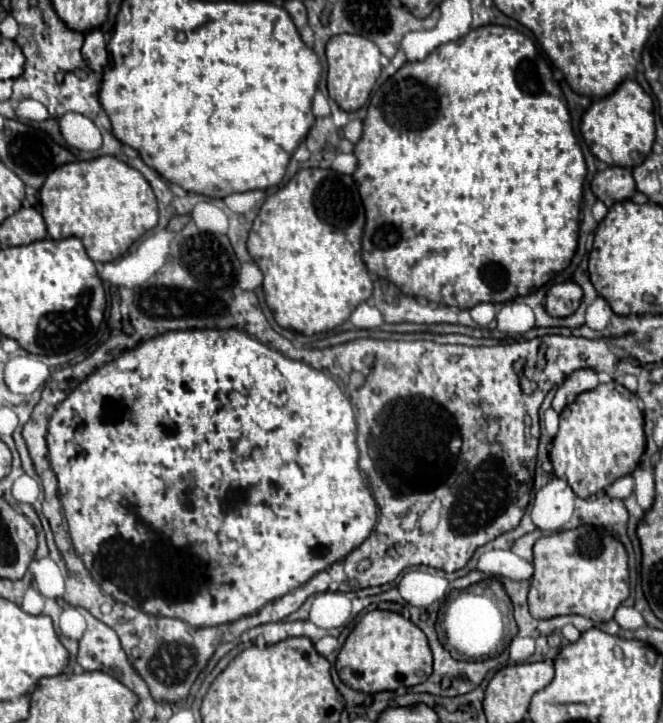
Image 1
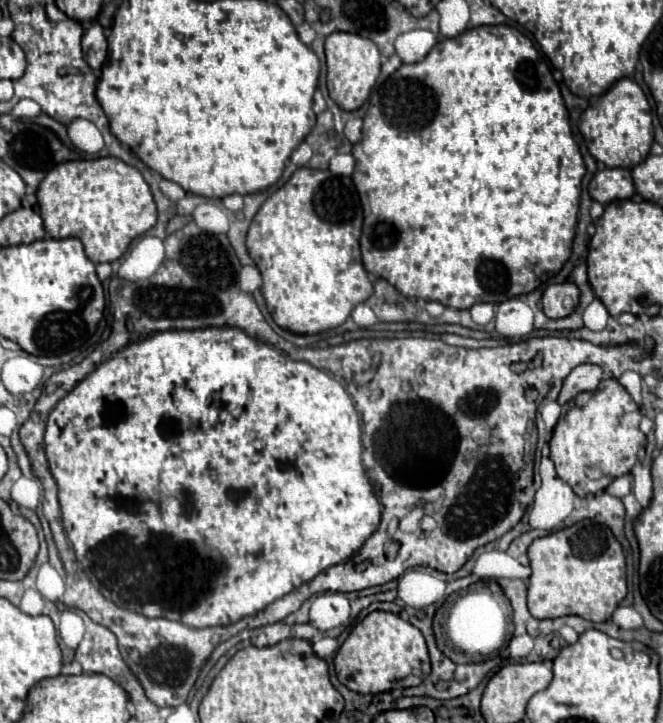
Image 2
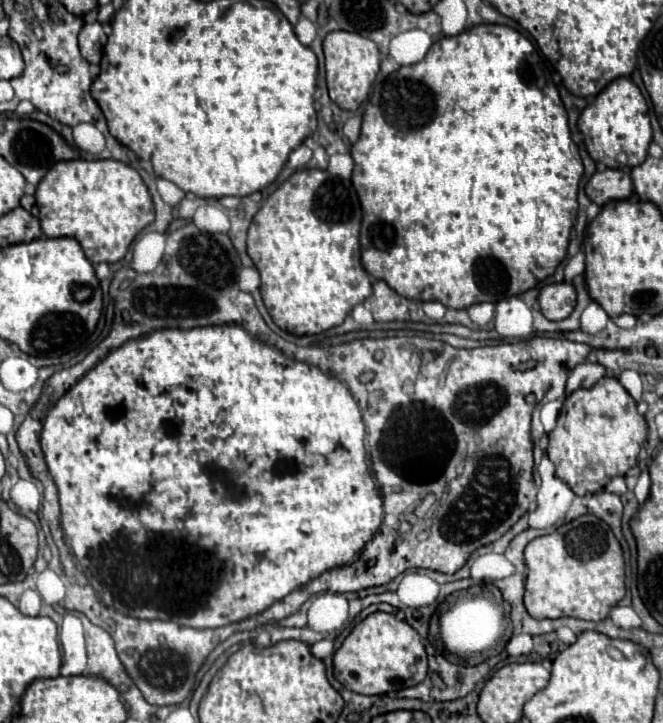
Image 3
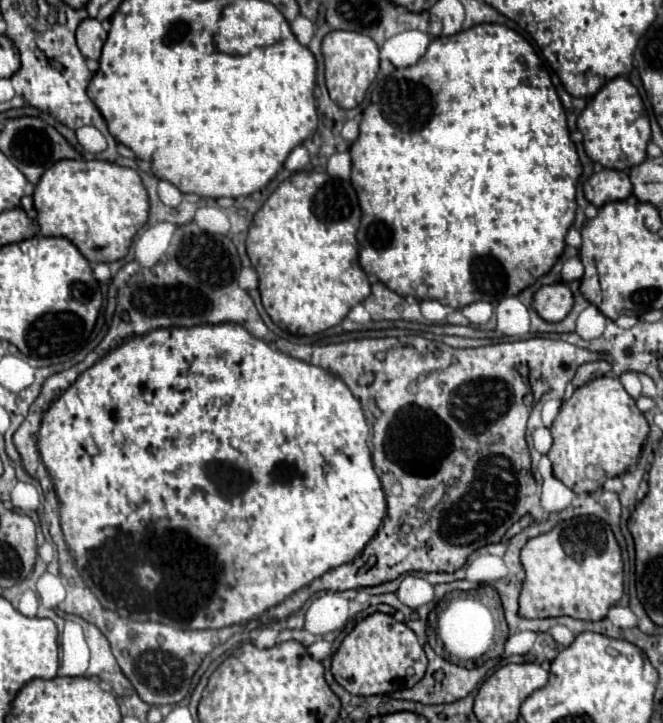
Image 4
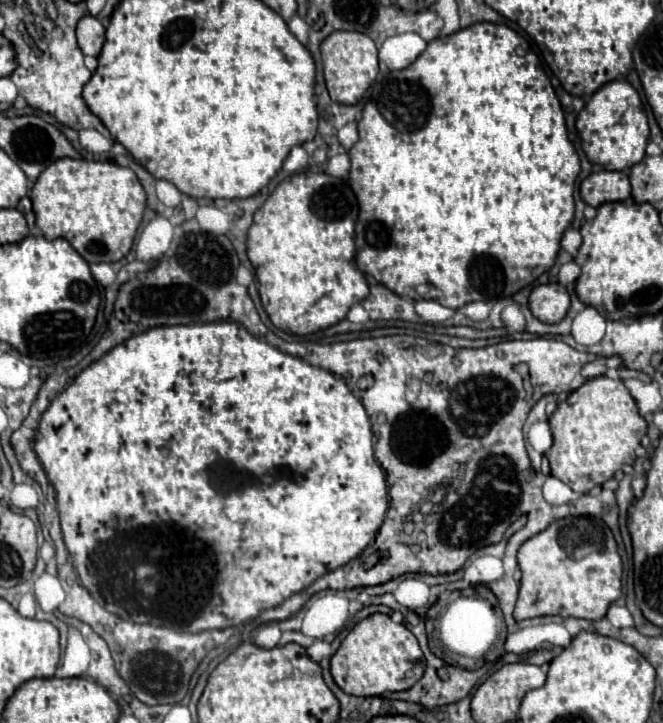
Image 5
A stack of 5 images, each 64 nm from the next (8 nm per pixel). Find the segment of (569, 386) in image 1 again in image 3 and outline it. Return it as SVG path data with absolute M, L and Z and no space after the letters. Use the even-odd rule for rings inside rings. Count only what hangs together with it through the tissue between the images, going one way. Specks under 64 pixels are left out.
M586 362L586 364L580 364L580 366L576 366L574 370L572 370L572 374L570 374L570 378L568 378L568 382L566 382L566 390L568 392L574 392L574 390L578 390L578 388L590 388L592 384L596 384L602 376L606 374L606 368L602 366L602 364L590 364L590 362Z

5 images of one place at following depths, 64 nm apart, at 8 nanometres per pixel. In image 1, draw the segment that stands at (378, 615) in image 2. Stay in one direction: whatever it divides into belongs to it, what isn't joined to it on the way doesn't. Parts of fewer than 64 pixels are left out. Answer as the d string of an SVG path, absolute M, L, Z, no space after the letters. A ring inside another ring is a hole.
M372 610L362 616L340 648L336 672L346 686L366 694L412 688L432 674L432 652L424 632L410 620L396 612Z

